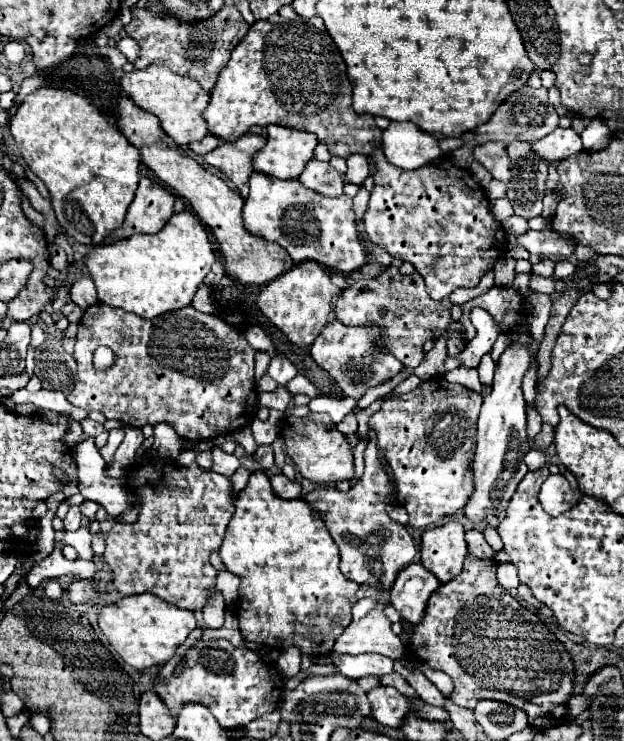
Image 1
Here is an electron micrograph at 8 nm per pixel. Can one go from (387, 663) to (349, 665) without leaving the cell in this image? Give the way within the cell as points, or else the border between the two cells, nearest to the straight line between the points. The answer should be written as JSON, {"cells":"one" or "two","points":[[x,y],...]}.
{"cells":"one","points":[[368,661]]}

